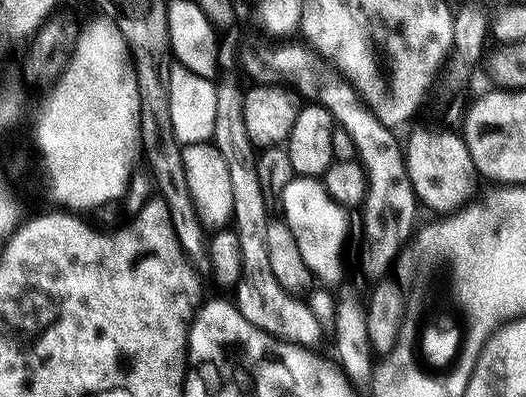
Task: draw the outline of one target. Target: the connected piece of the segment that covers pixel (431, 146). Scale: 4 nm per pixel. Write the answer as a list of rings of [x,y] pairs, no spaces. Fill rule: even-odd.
[[[427,128],[412,134],[405,148],[417,200],[445,216],[461,209],[474,199],[479,173],[460,133]]]

